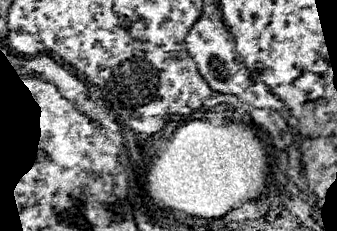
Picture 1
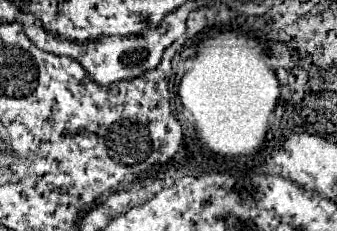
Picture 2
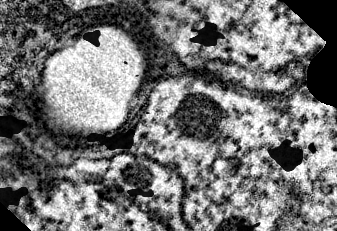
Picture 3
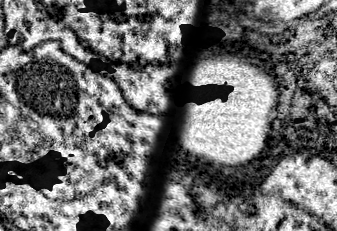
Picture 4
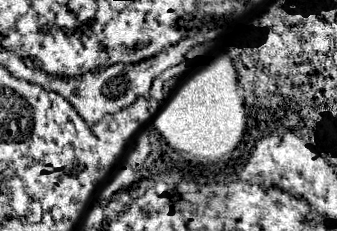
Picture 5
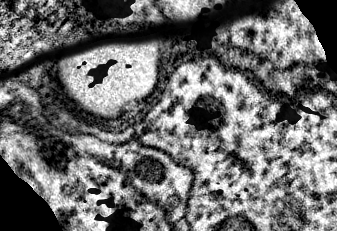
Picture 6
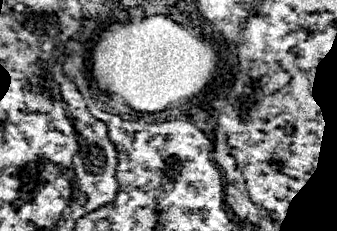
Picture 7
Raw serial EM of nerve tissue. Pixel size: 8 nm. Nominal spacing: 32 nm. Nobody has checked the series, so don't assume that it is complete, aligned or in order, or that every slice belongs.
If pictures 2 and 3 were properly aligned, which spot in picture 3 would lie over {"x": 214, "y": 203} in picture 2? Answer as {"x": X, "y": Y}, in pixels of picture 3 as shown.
{"x": 176, "y": 14}

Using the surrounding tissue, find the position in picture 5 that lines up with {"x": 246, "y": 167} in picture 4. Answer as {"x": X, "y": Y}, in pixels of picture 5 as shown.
{"x": 227, "y": 157}

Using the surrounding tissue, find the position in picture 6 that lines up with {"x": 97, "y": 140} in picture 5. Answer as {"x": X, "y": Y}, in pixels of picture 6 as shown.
{"x": 200, "y": 161}

